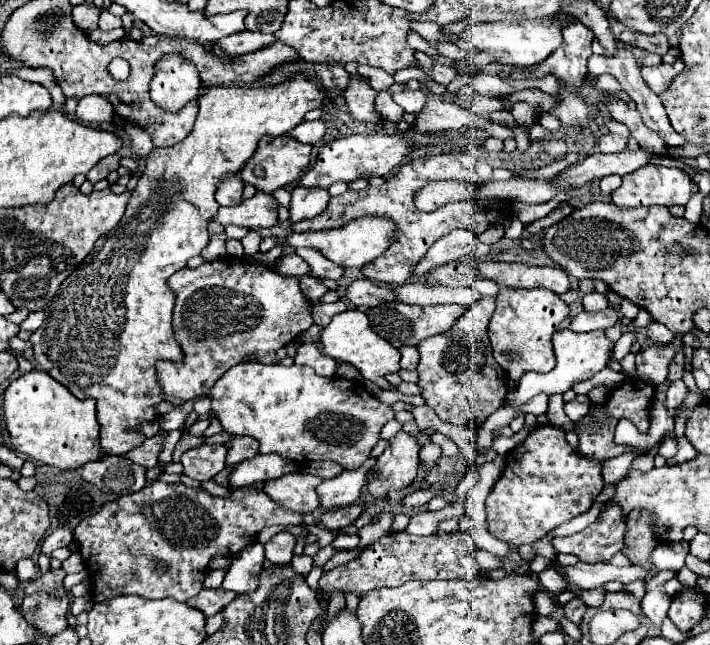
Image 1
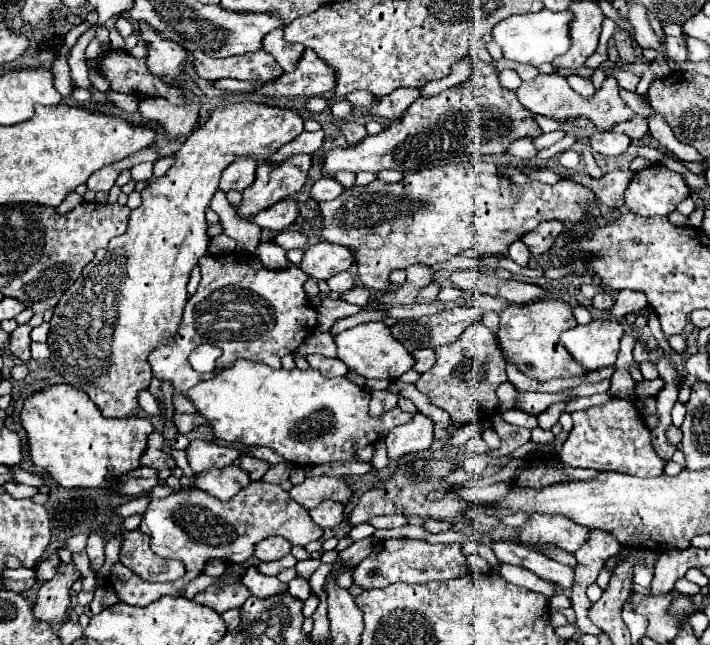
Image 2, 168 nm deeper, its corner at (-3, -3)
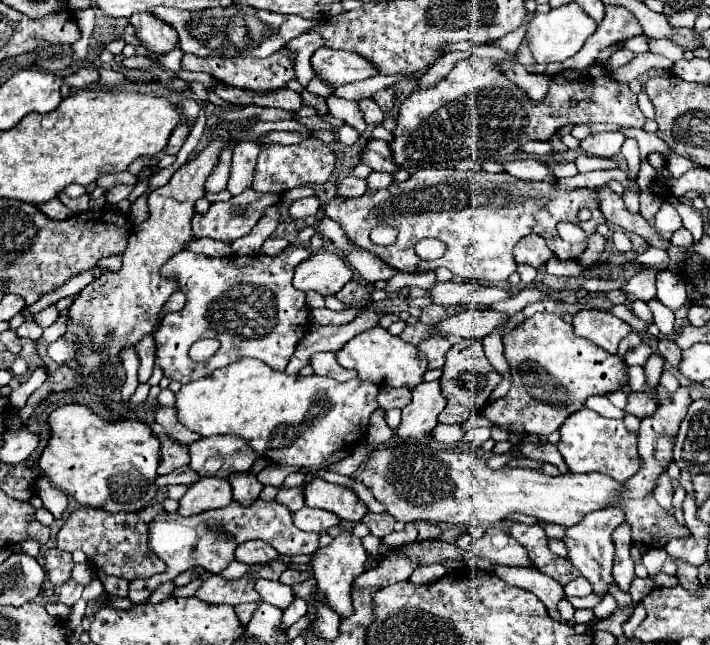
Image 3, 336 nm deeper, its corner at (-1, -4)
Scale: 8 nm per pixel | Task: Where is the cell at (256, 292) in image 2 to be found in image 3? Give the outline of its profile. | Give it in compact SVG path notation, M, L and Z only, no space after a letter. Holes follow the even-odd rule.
M293 244L273 258L265 254L211 258L191 250L175 254L163 266L163 276L177 278L179 290L187 296L187 304L183 310L163 316L161 326L153 334L157 346L155 366L159 366L169 380L181 384L209 376L213 370L241 356L263 360L273 370L285 370L309 324L305 294L291 284L295 266L309 256L311 250ZM201 338L215 338L221 342L221 348L207 362L193 362L187 352L191 344Z

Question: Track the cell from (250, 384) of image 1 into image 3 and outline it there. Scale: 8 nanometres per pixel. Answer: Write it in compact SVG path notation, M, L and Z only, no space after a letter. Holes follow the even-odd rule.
M239 358L231 366L215 370L211 376L197 382L185 384L177 392L177 418L189 430L201 436L217 434L235 434L247 442L259 456L269 458L275 464L311 468L321 466L327 458L341 450L351 450L363 444L367 434L367 420L377 408L379 386L365 380L347 380L337 382L327 376L289 376L285 372L271 370L265 362L253 358Z

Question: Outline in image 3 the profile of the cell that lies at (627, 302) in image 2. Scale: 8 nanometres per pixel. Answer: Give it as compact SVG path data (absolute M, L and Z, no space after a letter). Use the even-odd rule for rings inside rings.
M645 268L645 272L635 274L631 280L625 282L623 290L627 294L627 300L643 300L649 302L655 298L655 274L659 268Z

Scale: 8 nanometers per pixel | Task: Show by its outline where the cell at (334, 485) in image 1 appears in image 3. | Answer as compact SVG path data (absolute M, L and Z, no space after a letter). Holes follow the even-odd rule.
M303 506L301 510L295 512L293 516L293 522L299 530L305 530L305 532L325 532L333 526L339 524L339 518L335 518L335 514L327 512L327 510L319 510L319 508L309 508L309 506Z

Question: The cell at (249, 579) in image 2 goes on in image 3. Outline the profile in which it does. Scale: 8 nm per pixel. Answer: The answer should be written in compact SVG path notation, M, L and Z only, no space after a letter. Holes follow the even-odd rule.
M259 578L255 582L255 590L261 594L261 600L267 602L267 604L273 604L281 610L285 610L291 600L293 600L293 590L277 580L265 580L265 578Z

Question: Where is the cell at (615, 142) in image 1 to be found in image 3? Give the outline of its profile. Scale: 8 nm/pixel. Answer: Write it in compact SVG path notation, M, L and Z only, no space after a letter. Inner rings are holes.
M599 132L581 140L581 148L591 156L613 158L621 152L623 142L625 142L625 136L621 132Z

